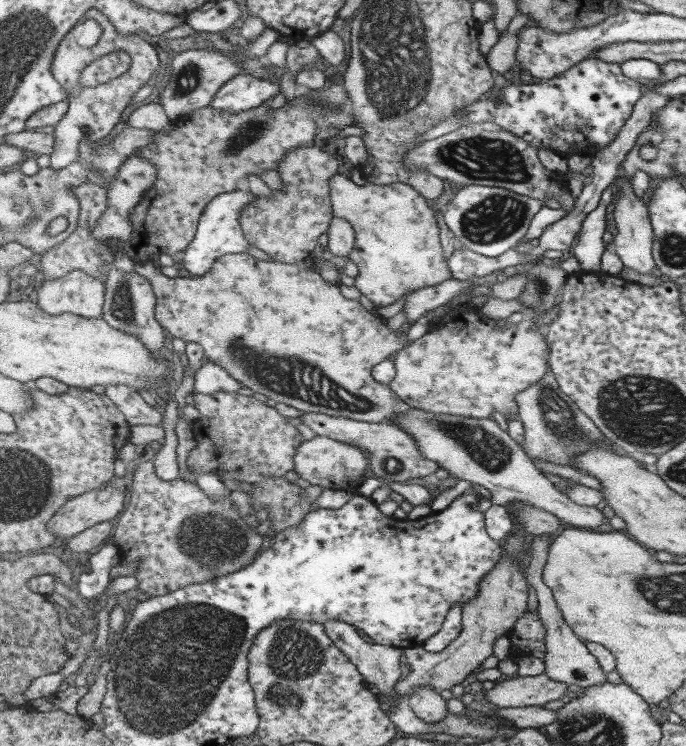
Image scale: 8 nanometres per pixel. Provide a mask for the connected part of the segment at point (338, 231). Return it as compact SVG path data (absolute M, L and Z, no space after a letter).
M334 216L329 226L329 245L327 255L336 261L350 259L356 246L356 233L347 218Z

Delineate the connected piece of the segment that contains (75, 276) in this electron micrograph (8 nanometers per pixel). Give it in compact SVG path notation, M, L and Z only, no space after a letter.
M82 270L35 286L36 301L49 314L71 312L97 318L104 313L106 283Z

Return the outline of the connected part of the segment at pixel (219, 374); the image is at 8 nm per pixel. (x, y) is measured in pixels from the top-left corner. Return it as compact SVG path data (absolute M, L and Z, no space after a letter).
M207 361L194 376L196 393L237 392L241 390L239 380L235 380L223 367Z

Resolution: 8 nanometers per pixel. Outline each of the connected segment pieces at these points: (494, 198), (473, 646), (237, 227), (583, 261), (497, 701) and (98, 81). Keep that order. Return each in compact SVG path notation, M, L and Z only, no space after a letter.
M466 185L461 187L444 209L448 228L458 245L478 254L497 258L515 248L517 242L527 236L531 220L543 208L540 200L517 194L506 188Z
M511 534L511 538L505 543L502 559L480 584L480 592L476 598L465 602L461 634L441 653L429 652L424 646L413 646L404 649L406 660L412 666L411 672L401 679L396 690L399 695L408 696L420 686L428 686L437 693L443 690L453 690L457 684L461 684L469 674L479 670L483 662L493 656L493 648L499 636L509 636L516 628L518 620L528 612L529 608L529 581L524 567L517 561L513 561L513 554L519 554L525 548L525 535Z
M235 190L220 194L207 205L199 220L197 235L193 239L193 243L189 245L189 249L184 252L182 264L185 274L193 277L205 276L212 270L217 259L226 255L247 254L247 250L252 244L249 244L249 240L245 238L245 232L241 226L241 211L248 204L252 204L256 198L258 196L253 192Z
M614 181L600 194L597 206L587 216L583 230L577 240L577 249L574 257L578 260L581 269L587 272L599 272L599 261L604 252L603 232L606 225L605 214L607 206L611 206L614 197Z
M543 671L541 674L535 676L506 678L498 684L495 684L492 689L489 689L486 692L486 698L487 701L497 708L541 707L547 704L547 702L561 700L567 694L568 690L569 684L557 681Z
M117 50L94 60L82 73L81 84L84 87L96 87L110 83L123 76L132 65L127 50Z

